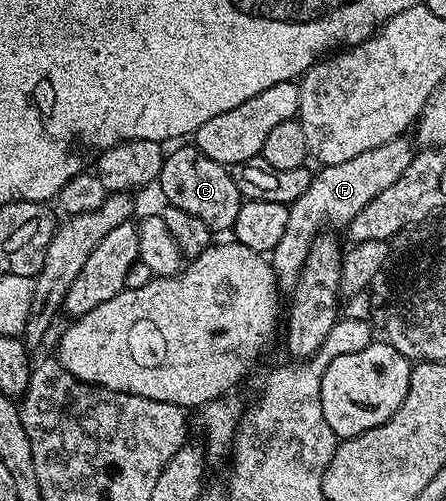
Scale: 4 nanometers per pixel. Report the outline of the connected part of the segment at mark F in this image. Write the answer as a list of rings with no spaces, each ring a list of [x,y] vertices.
[[[397,136],[391,142],[383,142],[383,146],[375,146],[375,150],[366,150],[364,154],[350,158],[347,162],[324,165],[313,175],[313,180],[291,205],[288,205],[288,218],[283,235],[270,253],[269,261],[276,276],[278,289],[285,294],[293,291],[300,276],[312,242],[329,222],[347,226],[391,182],[399,182],[399,174],[411,166],[415,155],[412,143],[408,144],[405,136]]]

